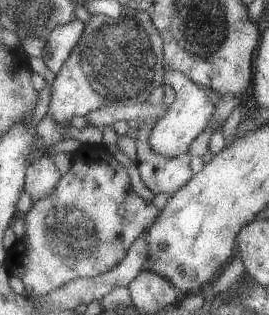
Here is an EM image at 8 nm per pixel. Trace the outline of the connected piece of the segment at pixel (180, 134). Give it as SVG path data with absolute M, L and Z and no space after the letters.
M167 69L162 83L171 85L175 89L176 99L170 104L167 114L156 122L150 136L150 143L154 153L175 158L187 153L192 142L209 128L223 94L214 88L200 85L184 72L172 69Z

